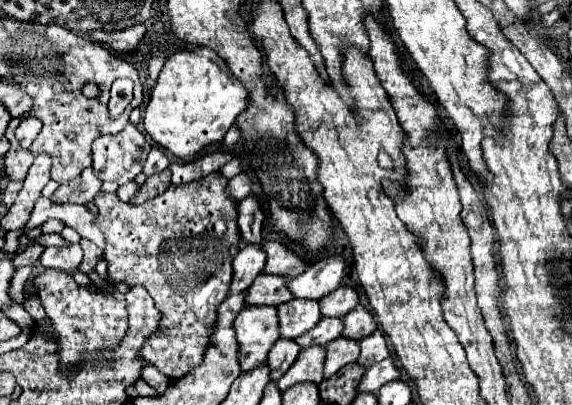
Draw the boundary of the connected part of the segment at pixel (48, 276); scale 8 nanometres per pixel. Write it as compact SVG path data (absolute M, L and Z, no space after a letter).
M46 269L40 277L34 279L46 315L52 321L54 333L60 341L60 363L64 369L70 369L72 363L80 363L82 357L110 351L120 343L128 329L128 311L126 301L118 301L114 297L104 297L102 293L88 291L76 285L74 277L66 271Z

